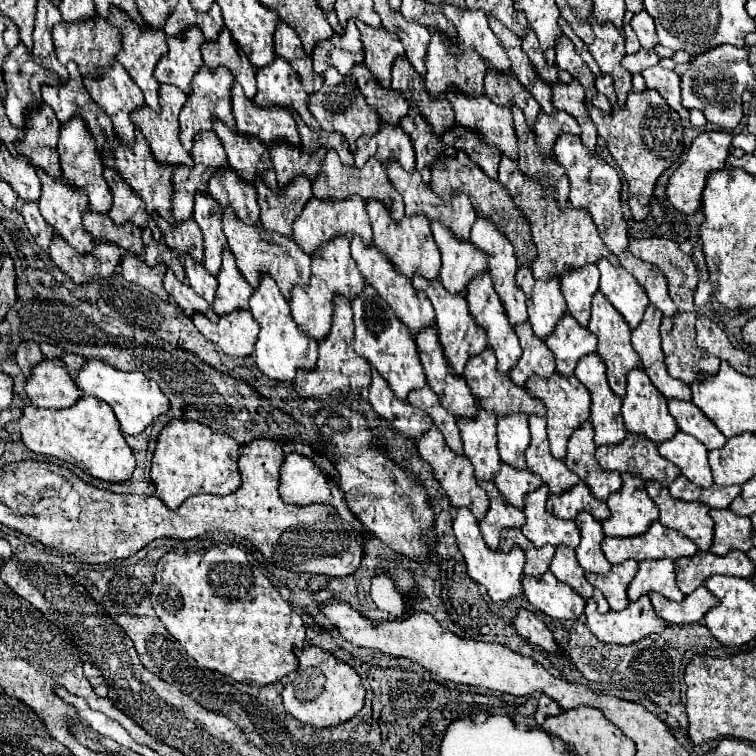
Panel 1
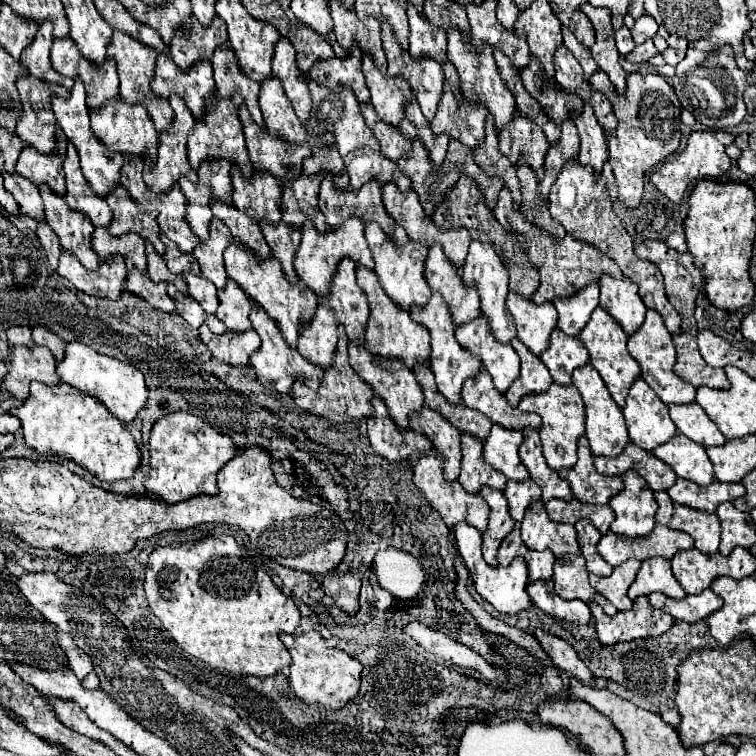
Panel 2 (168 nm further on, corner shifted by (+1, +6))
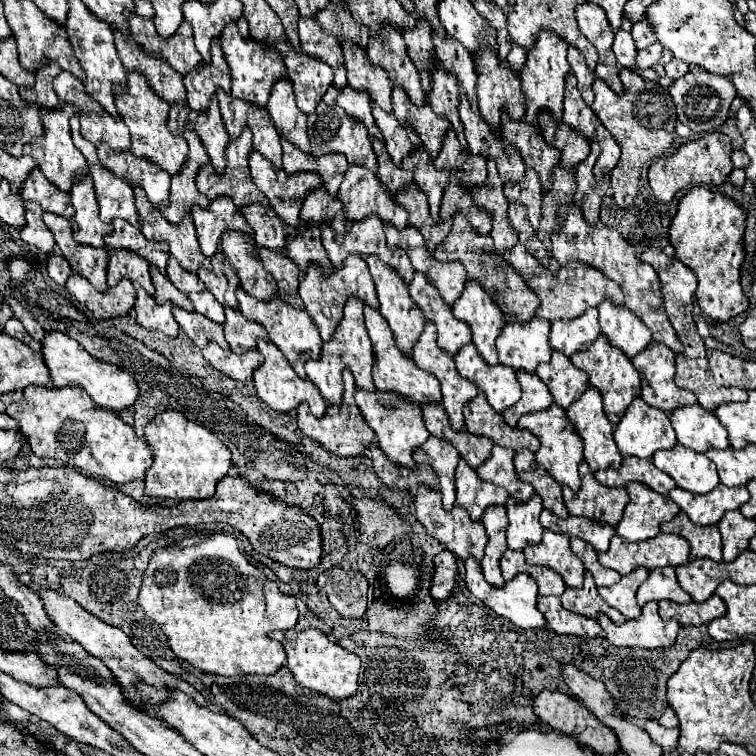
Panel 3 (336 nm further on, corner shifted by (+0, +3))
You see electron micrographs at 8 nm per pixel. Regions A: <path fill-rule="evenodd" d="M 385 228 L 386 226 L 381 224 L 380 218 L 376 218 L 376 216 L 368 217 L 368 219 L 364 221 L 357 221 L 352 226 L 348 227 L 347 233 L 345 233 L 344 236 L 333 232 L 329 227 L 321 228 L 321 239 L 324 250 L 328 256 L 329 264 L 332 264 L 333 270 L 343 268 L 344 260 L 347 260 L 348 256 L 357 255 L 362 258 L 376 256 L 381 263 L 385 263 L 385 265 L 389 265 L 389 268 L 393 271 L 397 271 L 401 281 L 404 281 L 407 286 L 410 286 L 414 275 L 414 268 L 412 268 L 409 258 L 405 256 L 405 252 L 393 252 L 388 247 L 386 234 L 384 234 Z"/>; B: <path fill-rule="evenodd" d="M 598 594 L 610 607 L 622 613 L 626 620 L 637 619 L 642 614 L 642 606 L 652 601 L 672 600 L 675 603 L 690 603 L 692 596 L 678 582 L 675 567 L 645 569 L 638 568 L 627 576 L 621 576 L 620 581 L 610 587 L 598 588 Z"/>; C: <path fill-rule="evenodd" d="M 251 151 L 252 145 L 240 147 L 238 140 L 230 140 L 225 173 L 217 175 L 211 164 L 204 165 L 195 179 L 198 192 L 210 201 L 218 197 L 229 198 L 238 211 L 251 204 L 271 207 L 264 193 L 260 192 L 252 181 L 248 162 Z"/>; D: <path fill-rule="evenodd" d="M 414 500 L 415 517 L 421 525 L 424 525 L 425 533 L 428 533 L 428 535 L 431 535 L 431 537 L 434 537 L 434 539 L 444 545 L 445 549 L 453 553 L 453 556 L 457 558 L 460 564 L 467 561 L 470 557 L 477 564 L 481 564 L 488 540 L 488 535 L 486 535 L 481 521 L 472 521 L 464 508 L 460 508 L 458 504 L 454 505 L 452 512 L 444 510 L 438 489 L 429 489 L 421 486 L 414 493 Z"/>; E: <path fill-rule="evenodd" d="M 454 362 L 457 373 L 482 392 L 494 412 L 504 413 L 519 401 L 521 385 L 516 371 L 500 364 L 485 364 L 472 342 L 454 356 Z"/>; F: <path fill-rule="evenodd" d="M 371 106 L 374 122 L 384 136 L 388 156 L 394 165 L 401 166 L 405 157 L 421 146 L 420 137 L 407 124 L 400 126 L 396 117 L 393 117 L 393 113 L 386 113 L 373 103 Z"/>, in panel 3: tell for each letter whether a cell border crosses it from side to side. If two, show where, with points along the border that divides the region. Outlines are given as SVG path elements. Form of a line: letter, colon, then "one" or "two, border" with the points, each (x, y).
A: one
B: two, border (650, 570), (647, 578), (637, 588), (635, 595), (636, 602), (641, 607)
C: one
D: one
E: one
F: one

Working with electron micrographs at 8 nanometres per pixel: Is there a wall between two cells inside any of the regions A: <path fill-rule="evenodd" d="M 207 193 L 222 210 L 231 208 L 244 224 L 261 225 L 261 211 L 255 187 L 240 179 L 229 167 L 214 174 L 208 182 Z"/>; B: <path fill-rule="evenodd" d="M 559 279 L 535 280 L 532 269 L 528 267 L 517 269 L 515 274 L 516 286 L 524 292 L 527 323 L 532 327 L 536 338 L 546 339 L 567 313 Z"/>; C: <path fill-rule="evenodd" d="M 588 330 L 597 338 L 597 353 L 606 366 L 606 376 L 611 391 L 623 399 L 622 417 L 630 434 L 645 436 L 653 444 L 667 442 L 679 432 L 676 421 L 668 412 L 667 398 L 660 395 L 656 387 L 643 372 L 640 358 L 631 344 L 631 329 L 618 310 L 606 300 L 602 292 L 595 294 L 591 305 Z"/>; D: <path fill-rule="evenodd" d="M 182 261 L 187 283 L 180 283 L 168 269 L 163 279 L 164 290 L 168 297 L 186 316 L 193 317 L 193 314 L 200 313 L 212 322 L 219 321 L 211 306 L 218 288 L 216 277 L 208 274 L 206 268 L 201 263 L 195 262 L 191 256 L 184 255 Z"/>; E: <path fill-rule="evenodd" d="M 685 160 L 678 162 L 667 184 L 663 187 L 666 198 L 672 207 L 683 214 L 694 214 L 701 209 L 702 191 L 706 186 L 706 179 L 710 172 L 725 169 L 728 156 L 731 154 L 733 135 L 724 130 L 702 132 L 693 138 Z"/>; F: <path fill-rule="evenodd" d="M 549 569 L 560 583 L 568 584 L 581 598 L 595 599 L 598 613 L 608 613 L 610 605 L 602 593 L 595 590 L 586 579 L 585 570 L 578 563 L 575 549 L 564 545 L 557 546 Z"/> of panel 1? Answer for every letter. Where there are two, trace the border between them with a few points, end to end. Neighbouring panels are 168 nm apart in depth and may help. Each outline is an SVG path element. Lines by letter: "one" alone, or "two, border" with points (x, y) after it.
A: one
B: one
C: two, border (640, 367), (635, 367), (627, 375), (623, 398)
D: two, border (186, 284), (198, 295), (210, 305)
E: one
F: one

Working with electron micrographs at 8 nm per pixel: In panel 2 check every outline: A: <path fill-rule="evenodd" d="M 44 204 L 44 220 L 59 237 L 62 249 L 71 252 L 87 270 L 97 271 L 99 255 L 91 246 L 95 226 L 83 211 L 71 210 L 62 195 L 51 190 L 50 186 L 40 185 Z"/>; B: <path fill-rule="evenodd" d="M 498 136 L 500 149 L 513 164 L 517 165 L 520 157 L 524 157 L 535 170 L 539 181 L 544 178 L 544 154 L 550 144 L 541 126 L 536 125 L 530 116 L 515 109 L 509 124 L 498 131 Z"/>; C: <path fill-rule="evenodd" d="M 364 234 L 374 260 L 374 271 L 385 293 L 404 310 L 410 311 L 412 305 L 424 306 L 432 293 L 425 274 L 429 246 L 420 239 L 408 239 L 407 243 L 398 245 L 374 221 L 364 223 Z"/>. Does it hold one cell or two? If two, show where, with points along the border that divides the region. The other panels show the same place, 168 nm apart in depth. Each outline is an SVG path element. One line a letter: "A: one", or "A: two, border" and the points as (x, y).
A: one
B: one
C: one

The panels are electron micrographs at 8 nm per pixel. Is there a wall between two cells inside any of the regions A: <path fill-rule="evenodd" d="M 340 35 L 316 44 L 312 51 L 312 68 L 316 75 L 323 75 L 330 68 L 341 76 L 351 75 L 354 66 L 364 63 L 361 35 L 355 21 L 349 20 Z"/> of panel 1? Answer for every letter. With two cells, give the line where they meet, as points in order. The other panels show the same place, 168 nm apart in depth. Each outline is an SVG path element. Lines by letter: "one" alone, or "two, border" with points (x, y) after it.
A: one

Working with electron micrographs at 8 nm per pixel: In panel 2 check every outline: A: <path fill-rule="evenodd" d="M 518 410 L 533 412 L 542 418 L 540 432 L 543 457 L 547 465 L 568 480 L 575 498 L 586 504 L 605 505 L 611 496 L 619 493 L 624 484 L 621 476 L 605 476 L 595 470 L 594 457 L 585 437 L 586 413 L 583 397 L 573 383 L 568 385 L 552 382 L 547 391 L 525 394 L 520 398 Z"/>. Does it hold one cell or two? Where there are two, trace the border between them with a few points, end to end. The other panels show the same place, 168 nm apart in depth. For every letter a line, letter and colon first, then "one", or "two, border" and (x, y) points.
A: two, border (583, 435), (577, 440), (577, 459), (575, 463), (558, 470)

